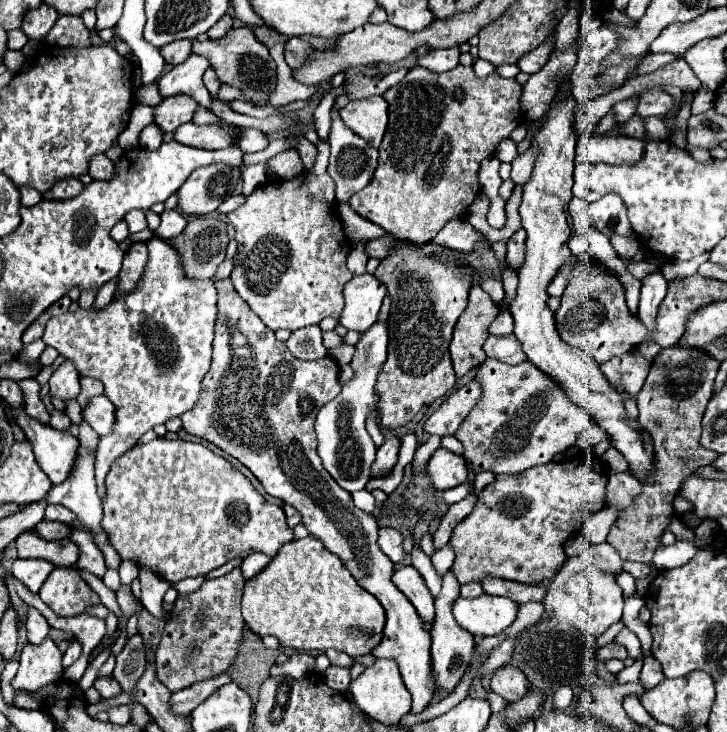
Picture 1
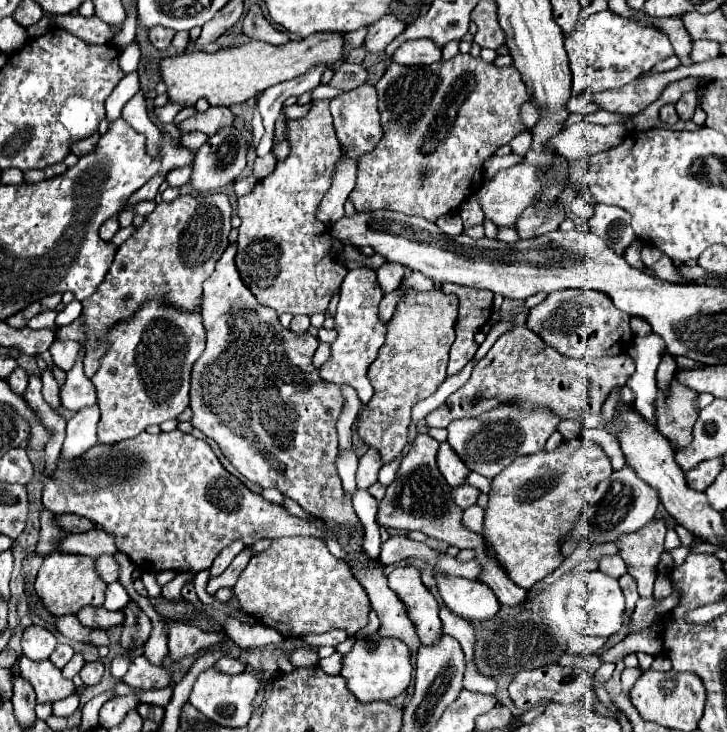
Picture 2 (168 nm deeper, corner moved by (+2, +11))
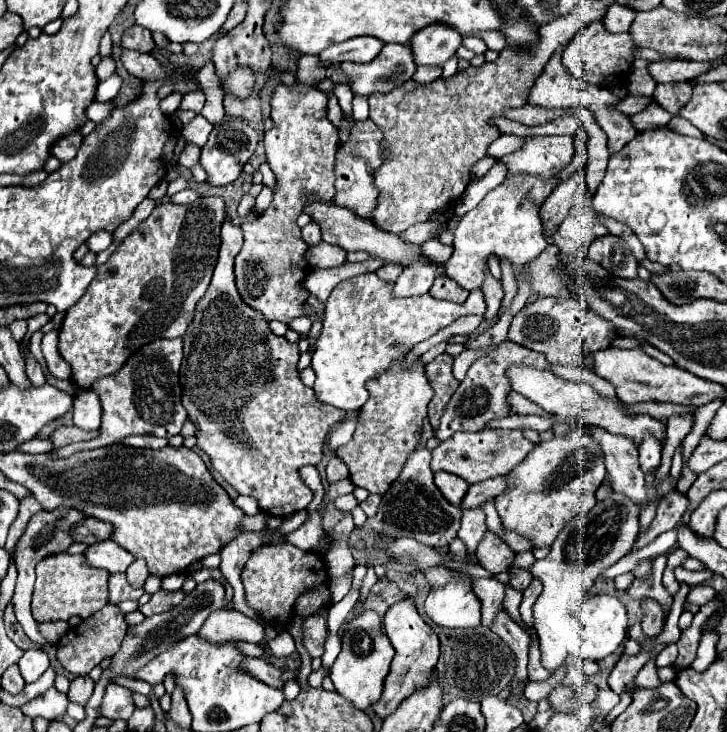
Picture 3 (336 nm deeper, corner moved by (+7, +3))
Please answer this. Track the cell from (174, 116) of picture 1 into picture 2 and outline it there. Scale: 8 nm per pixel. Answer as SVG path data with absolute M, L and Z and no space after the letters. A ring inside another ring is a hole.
M315 33L313 37L307 37L303 41L289 41L281 47L273 47L265 41L247 41L243 45L237 47L229 47L229 49L221 49L217 53L203 53L203 51L185 51L181 55L175 57L165 57L159 65L163 83L167 85L167 93L169 93L169 101L181 101L185 107L195 105L197 99L205 97L209 99L211 105L237 105L237 103L245 103L247 99L255 97L257 93L265 91L271 85L289 81L293 77L299 77L301 73L305 73L305 69L311 69L313 65L317 65L317 61L329 61L329 67L343 55L343 37L337 37L335 33Z

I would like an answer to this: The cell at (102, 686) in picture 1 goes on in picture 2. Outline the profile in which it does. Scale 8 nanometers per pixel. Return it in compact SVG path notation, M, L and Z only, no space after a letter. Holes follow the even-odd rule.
M93 661L93 663L85 663L85 667L81 669L81 679L85 685L97 685L101 681L101 675L103 675L105 667L101 661Z

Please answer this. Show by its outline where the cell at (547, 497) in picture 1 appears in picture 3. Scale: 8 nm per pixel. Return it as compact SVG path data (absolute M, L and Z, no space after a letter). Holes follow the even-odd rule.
M572 425L570 435L554 437L536 445L530 455L508 473L504 493L494 503L504 531L516 531L532 543L532 551L550 547L562 527L576 515L586 515L596 503L596 489L606 479L600 445L584 431L584 425Z

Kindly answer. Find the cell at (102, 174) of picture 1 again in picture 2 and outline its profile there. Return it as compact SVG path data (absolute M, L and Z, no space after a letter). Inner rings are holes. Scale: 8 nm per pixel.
M93 133L91 137L73 143L73 145L71 145L71 153L75 153L77 157L83 157L83 155L87 155L87 153L91 153L91 151L95 149L97 141L99 141L99 133Z

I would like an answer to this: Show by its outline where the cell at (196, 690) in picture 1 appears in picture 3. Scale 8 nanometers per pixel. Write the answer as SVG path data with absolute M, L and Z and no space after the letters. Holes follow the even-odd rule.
M244 657L240 669L242 669L244 673L256 677L258 681L270 685L270 687L282 687L282 685L284 685L284 683L280 681L282 671L276 669L276 667L272 667L270 663L266 663L266 661L262 661L262 659L256 659L256 657Z

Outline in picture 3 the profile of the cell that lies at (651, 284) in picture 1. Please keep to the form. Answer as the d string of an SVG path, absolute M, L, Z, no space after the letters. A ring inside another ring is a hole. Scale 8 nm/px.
M644 433L644 441L638 447L640 467L644 473L648 473L650 469L660 465L660 451L662 451L660 441L652 441L652 437L648 437L648 433Z

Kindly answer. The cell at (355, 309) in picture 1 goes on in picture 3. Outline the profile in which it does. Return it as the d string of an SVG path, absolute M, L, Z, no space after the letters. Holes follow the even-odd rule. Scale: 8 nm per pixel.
M364 273L346 279L334 287L324 305L324 325L312 355L316 397L322 403L334 405L338 409L358 411L368 399L364 383L370 377L386 371L392 359L402 357L410 347L432 337L462 315L484 317L484 313L486 301L482 289L474 289L464 305L456 305L430 295L396 299L392 297L392 285L380 281L376 273Z

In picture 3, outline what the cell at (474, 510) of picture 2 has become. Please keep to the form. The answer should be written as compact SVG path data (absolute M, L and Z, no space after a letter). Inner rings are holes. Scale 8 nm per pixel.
M509 584L505 586L505 598L503 607L505 611L518 623L521 627L525 627L526 624L521 618L519 607L522 601L522 592L517 592Z

